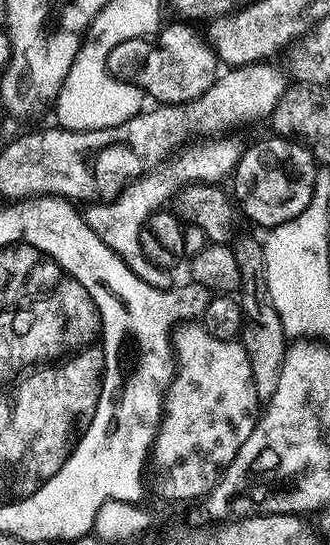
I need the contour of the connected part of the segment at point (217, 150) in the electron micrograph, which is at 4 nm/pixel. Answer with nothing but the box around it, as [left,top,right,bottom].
[84,138,243,288]

